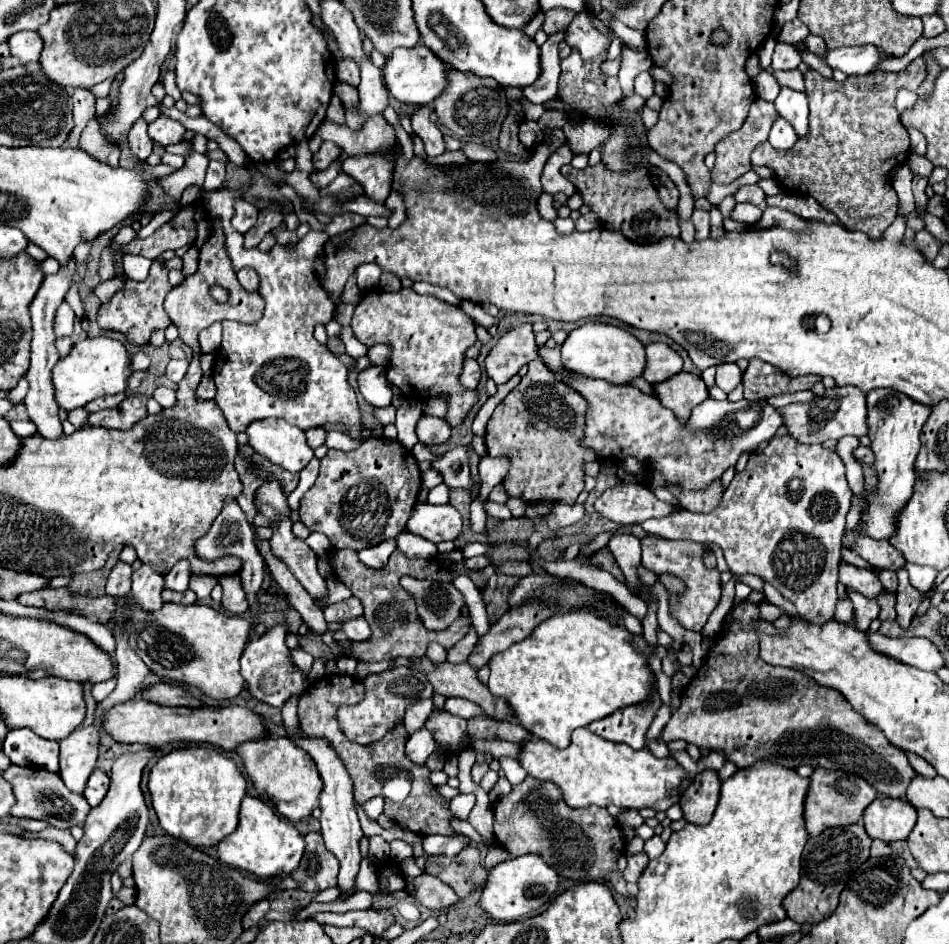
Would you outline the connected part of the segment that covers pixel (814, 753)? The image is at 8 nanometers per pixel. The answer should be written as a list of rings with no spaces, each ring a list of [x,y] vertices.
[[[740,603],[734,613],[726,621],[726,629],[730,635],[720,637],[716,647],[708,653],[706,663],[698,669],[696,677],[680,695],[680,707],[674,711],[672,719],[664,727],[660,741],[670,743],[676,739],[684,739],[686,743],[694,743],[700,749],[724,749],[726,759],[736,763],[740,769],[750,767],[758,761],[770,761],[788,769],[798,765],[822,767],[822,769],[840,769],[848,773],[864,771],[864,779],[880,793],[892,799],[904,799],[910,781],[916,777],[906,753],[896,749],[884,733],[868,723],[836,689],[828,689],[818,685],[812,677],[788,669],[774,667],[760,659],[758,655],[758,635],[752,631],[752,623],[756,623],[756,605]]]

